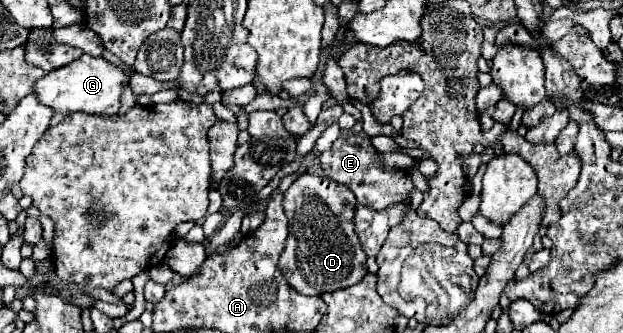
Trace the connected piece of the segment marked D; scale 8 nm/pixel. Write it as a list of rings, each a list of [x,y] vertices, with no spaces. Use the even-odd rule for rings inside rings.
[[[300,175],[284,193],[284,213],[290,221],[290,235],[286,249],[280,257],[280,269],[284,269],[290,285],[302,295],[322,295],[326,291],[344,289],[364,279],[366,253],[354,233],[352,215],[356,199],[350,189],[330,181],[328,177]]]

